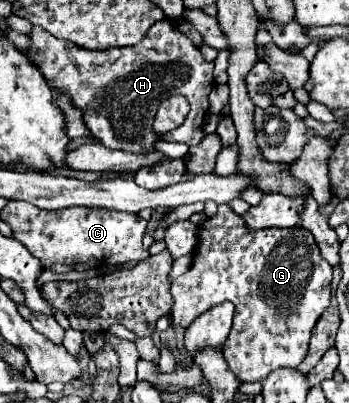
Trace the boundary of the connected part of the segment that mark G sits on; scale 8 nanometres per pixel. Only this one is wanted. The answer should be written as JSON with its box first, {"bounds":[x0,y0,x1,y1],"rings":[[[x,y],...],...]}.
{"bounds":[172,204,332,382],"rings":[[[220,204],[218,214],[200,226],[198,248],[190,270],[172,282],[172,324],[188,328],[192,318],[200,316],[220,302],[230,300],[236,306],[236,312],[232,330],[222,348],[224,358],[240,382],[262,382],[272,370],[280,366],[296,368],[304,360],[308,352],[310,332],[330,304],[330,282],[332,266],[320,256],[314,236],[306,228],[292,226],[254,232],[244,226],[244,220],[236,212],[232,212],[226,204]]]}

